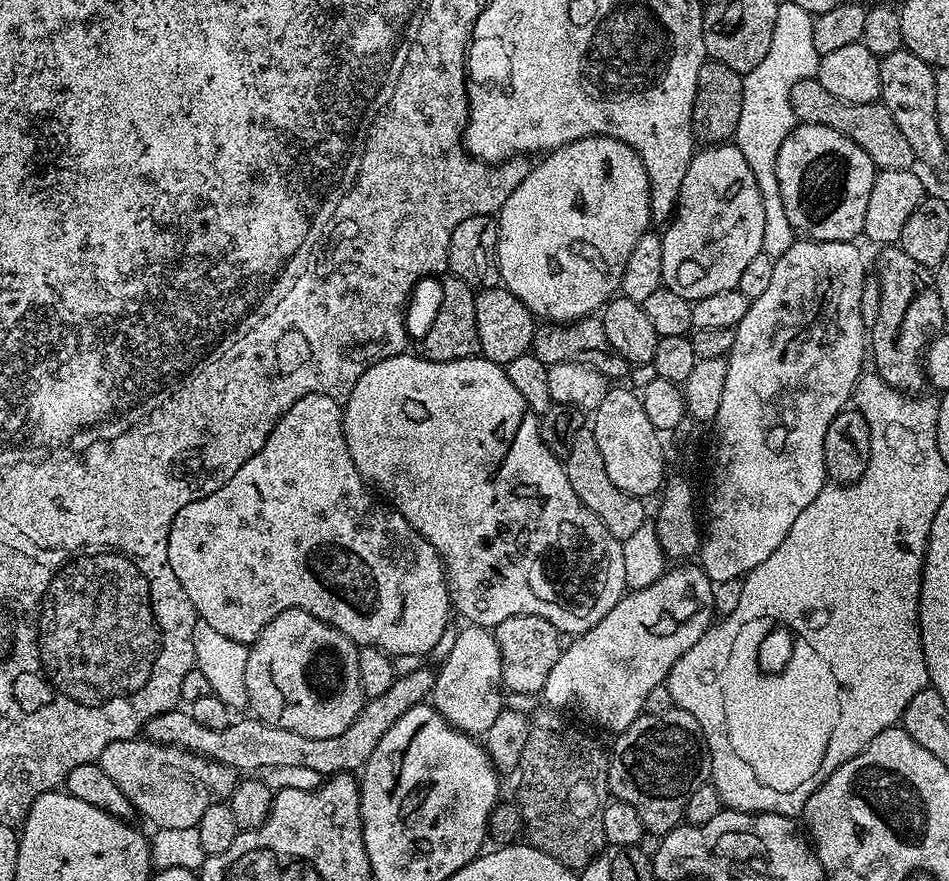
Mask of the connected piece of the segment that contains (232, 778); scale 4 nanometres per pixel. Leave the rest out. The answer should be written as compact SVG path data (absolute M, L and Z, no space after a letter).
M147 738L110 742L98 761L106 775L126 794L137 813L141 812L157 829L195 828L211 804L231 801L238 783L235 768L220 764L188 748L159 744Z

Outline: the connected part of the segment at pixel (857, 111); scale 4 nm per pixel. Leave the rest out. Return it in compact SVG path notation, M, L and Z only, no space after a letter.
M815 78L794 82L790 89L790 110L794 110L797 121L802 124L817 124L818 126L830 126L838 130L838 134L846 134L870 158L876 163L877 169L883 170L902 170L903 168L911 169L916 155L914 150L910 150L910 142L902 135L902 130L898 130L898 122L886 110L882 102L874 104L851 104L842 102L842 98L834 98L830 90L826 90L816 81Z

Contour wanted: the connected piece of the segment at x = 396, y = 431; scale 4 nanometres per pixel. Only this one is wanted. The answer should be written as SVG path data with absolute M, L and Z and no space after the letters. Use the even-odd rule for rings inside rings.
M420 354L408 355L391 356L367 368L362 378L358 378L354 390L343 405L344 437L346 446L350 450L350 458L354 458L354 466L358 474L396 511L402 513L406 522L410 522L410 526L414 526L418 534L425 536L430 546L434 546L434 550L440 556L440 561L444 563L449 597L455 611L461 612L468 619L465 621L492 630L496 625L506 622L506 618L514 618L518 614L530 614L538 618L546 618L561 634L567 634L567 632L579 634L590 630L625 596L622 543L614 538L614 534L610 534L610 530L606 530L606 526L602 526L602 522L582 501L574 502L574 492L566 488L565 478L562 478L564 466L561 457L555 456L540 437L540 416L534 410L530 410L526 398L518 394L514 382L510 382L507 371L501 365L490 362L481 355L462 358L454 362L434 362L425 360ZM560 520L566 522L568 540L556 540ZM548 550L550 550L550 556L546 562L546 586L544 586L542 562Z

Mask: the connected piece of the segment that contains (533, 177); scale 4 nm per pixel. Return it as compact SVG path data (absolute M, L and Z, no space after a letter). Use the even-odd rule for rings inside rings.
M587 136L581 140L570 142L566 146L557 148L555 152L547 153L540 165L529 167L526 178L510 198L501 206L498 213L498 246L496 247L496 261L500 267L500 279L503 287L509 288L525 306L532 311L532 315L544 322L554 324L571 324L574 320L580 320L583 316L591 316L599 313L609 300L613 299L620 291L622 282L622 270L626 270L626 261L630 259L630 253L638 238L649 231L652 224L650 206L652 205L652 191L646 174L646 166L642 166L642 158L626 142L620 142L618 138L609 136Z

